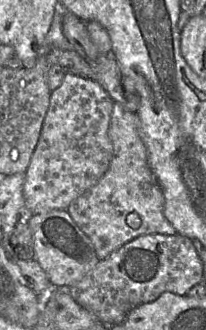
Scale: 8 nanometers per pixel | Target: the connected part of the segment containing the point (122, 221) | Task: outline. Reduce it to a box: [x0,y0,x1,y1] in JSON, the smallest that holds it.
[67,103,176,260]

